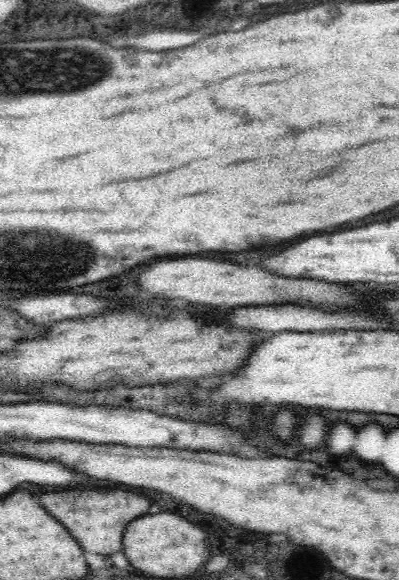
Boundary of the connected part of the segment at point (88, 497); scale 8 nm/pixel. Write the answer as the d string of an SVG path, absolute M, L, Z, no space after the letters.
M70 490L70 492L50 492L42 494L38 502L52 514L66 530L78 540L84 552L94 554L112 554L122 548L124 528L138 516L142 516L150 500L140 494L130 494L124 490Z

